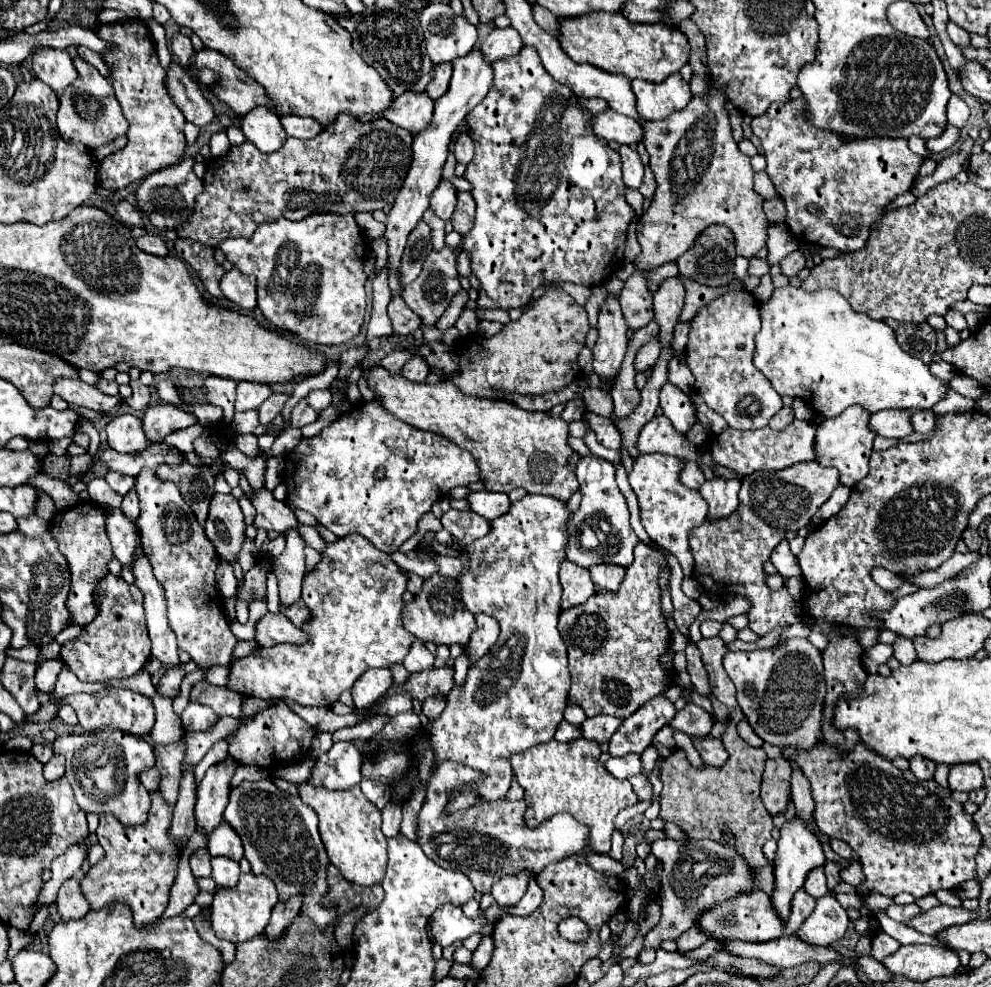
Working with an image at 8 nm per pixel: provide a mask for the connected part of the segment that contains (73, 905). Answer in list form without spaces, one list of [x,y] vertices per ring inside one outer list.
[[[70,878],[60,886],[56,906],[62,920],[78,920],[84,918],[84,914],[88,914],[90,904],[80,894],[80,884],[76,878]]]

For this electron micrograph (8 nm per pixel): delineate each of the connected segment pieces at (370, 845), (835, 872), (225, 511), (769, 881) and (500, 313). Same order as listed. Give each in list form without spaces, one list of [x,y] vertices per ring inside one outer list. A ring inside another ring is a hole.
[[[308,782],[298,786],[300,798],[316,810],[320,818],[320,836],[326,846],[330,862],[348,878],[348,882],[356,882],[358,886],[376,886],[382,884],[386,872],[386,836],[382,834],[382,818],[380,810],[366,800],[366,796],[356,790],[348,792],[332,792],[326,788],[316,788]]]
[[[830,860],[830,862],[824,864],[824,872],[826,872],[826,878],[828,878],[828,888],[830,888],[830,890],[840,882],[840,870],[842,870],[842,868],[840,868],[838,862],[832,862],[832,860]]]
[[[214,494],[206,520],[206,536],[214,544],[220,558],[234,562],[246,538],[244,516],[232,494]]]
[[[714,636],[708,640],[700,640],[696,646],[702,654],[702,662],[710,680],[708,698],[712,702],[712,712],[716,716],[716,722],[726,722],[722,744],[728,750],[728,762],[724,762],[724,766],[720,768],[708,764],[704,764],[702,768],[694,768],[686,758],[686,752],[682,752],[682,748],[676,748],[662,764],[664,788],[660,818],[678,824],[688,838],[710,838],[716,842],[728,842],[728,846],[732,846],[748,862],[748,866],[756,870],[756,888],[770,894],[776,886],[774,866],[772,860],[764,856],[762,846],[766,840],[770,840],[772,814],[768,814],[760,800],[760,782],[768,756],[762,748],[752,748],[750,744],[746,744],[738,734],[738,722],[744,718],[744,714],[738,708],[740,704],[736,700],[736,688],[722,666],[722,658],[728,652],[726,642],[720,640],[720,636]]]
[[[502,309],[496,310],[476,310],[476,314],[479,320],[487,320],[487,321],[497,321],[504,325],[510,322],[510,317],[507,311]]]

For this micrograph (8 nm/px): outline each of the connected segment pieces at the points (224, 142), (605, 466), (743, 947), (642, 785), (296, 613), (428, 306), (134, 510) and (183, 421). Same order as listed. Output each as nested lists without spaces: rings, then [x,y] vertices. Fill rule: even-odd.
[[[226,132],[214,134],[212,140],[210,140],[210,152],[212,152],[212,156],[214,156],[214,158],[220,158],[220,156],[222,156],[224,152],[228,152],[228,150],[230,150],[230,140],[228,140]]]
[[[584,456],[580,458],[578,466],[576,466],[576,476],[580,482],[580,492],[582,492],[582,502],[580,508],[574,512],[570,524],[568,524],[568,546],[566,546],[566,560],[580,564],[582,568],[590,568],[596,564],[618,564],[628,568],[634,560],[632,550],[634,546],[640,542],[638,536],[634,534],[632,526],[630,526],[630,510],[626,504],[624,494],[620,492],[616,478],[614,478],[614,464],[600,458],[600,456]],[[588,524],[600,538],[600,546],[596,550],[584,550],[578,542],[578,534],[580,534],[580,526]]]
[[[780,936],[772,942],[764,942],[764,944],[746,944],[746,942],[724,942],[726,950],[736,954],[736,956],[750,956],[750,958],[758,958],[762,962],[774,964],[778,968],[792,968],[798,966],[802,962],[810,962],[816,960],[820,964],[826,964],[834,958],[842,958],[846,966],[852,966],[852,960],[838,954],[832,948],[816,948],[810,944],[804,944],[798,936]]]
[[[638,774],[638,776],[632,776],[632,778],[628,778],[628,782],[632,784],[632,788],[634,788],[634,792],[638,794],[638,800],[650,800],[652,798],[652,784],[648,782],[648,778],[646,776],[642,776],[642,774]]]
[[[298,600],[298,602],[292,604],[290,608],[280,608],[280,612],[284,612],[286,618],[292,620],[292,624],[296,624],[298,628],[302,628],[304,622],[308,622],[308,618],[310,618],[310,610],[308,610],[308,606],[304,604],[304,600]]]
[[[444,246],[438,252],[430,252],[428,258],[426,258],[426,262],[424,262],[424,266],[422,266],[420,276],[414,282],[410,282],[408,286],[404,286],[404,290],[402,290],[402,298],[406,300],[408,308],[422,318],[425,343],[438,340],[438,342],[444,342],[444,344],[452,346],[452,344],[456,344],[456,340],[460,340],[460,336],[448,336],[450,332],[442,332],[442,330],[438,330],[438,328],[432,326],[444,314],[444,310],[452,302],[452,298],[462,288],[460,276],[458,276],[458,270],[456,270],[456,260],[458,260],[458,252],[454,248],[448,248],[448,246]]]
[[[132,488],[132,490],[124,496],[120,508],[122,508],[122,512],[124,512],[130,520],[138,518],[138,514],[140,514],[140,506],[138,506],[138,498],[136,498],[136,488]]]
[[[162,404],[162,406],[148,408],[142,422],[144,422],[144,434],[148,436],[148,440],[162,442],[168,434],[196,424],[196,418],[192,414],[178,410],[176,406]]]

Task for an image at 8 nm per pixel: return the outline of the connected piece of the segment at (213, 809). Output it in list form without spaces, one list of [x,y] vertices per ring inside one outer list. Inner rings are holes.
[[[226,758],[224,762],[210,766],[204,780],[198,784],[196,826],[206,840],[208,840],[208,834],[224,820],[224,806],[228,806],[228,792],[230,792],[228,784],[230,784],[230,778],[234,776],[236,766],[238,766],[236,760]]]

